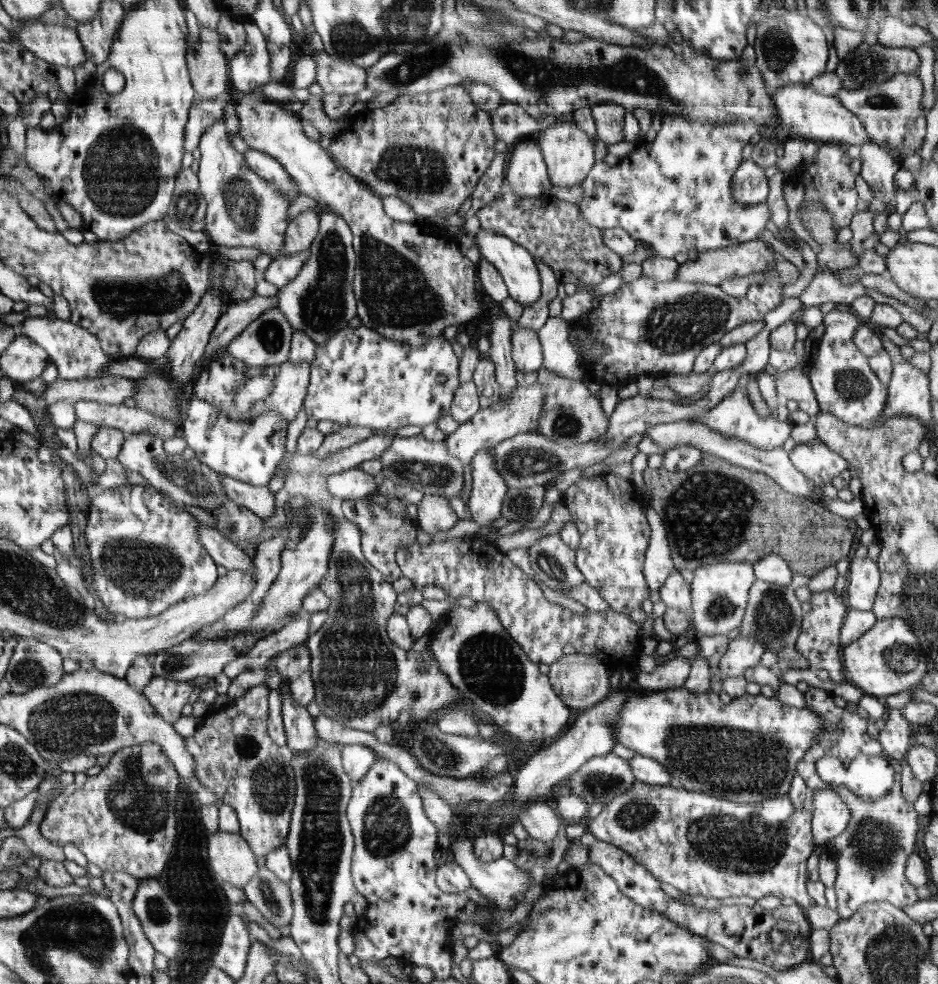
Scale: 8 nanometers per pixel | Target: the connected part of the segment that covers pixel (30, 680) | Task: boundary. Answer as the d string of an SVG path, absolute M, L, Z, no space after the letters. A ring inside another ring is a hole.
M18 637L18 644L13 652L4 680L10 684L11 692L15 694L25 694L34 688L52 687L66 674L62 668L64 659L58 650L44 642L31 637Z

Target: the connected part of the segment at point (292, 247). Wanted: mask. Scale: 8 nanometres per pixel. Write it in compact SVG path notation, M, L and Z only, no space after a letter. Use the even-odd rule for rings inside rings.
M314 208L302 212L298 217L292 219L287 226L283 247L279 250L279 255L288 256L309 250L319 231L320 215L318 210Z

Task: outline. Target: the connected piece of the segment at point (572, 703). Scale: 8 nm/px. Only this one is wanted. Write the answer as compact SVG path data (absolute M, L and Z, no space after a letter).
M581 653L566 655L561 660L550 665L550 684L554 688L554 693L562 702L570 708L578 711L594 707L602 700L606 699L613 689L610 686L608 668L596 661L594 657Z

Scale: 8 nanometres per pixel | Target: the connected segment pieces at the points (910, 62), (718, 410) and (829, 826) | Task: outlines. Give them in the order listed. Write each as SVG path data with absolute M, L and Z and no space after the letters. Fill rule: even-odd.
M862 41L853 48L842 60L839 60L833 71L840 79L841 86L848 90L858 90L892 78L896 73L916 73L919 70L920 57L914 49L908 47L890 48L878 43Z
M738 384L728 396L723 396L723 399L714 405L714 408L707 410L704 415L700 415L696 419L688 420L688 422L690 424L700 424L704 429L745 440L752 446L766 450L781 448L784 442L790 438L794 426L789 421L779 422L775 415L766 419L760 418L754 411L748 395L746 395L746 389L740 388Z
M824 787L814 790L814 807L811 831L815 842L823 847L826 842L844 832L849 825L850 809L834 789Z

